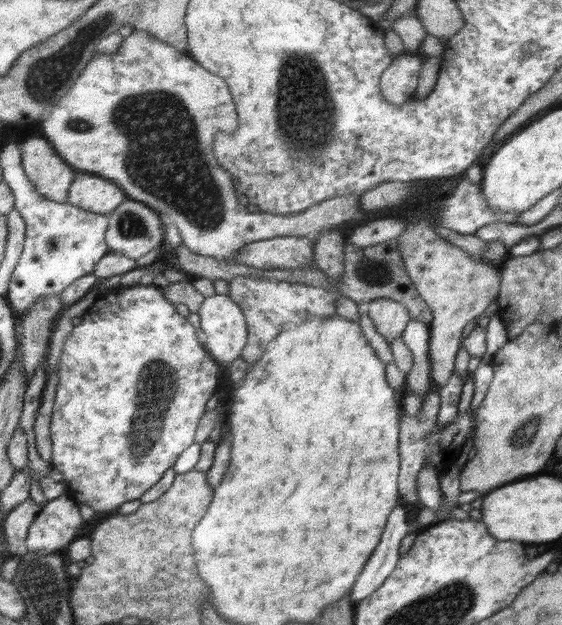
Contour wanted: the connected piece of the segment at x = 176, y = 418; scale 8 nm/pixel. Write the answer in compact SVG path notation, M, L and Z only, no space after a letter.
M154 284L108 290L93 302L81 319L80 325L75 326L67 336L58 362L59 379L49 424L51 462L55 475L64 483L66 496L91 506L96 512L108 512L124 502L139 499L162 478L168 468L174 466L175 460L193 443L198 421L206 413L206 402L216 390L221 366L211 357L200 338L196 337L197 329L177 313L175 305L165 299L162 288Z

